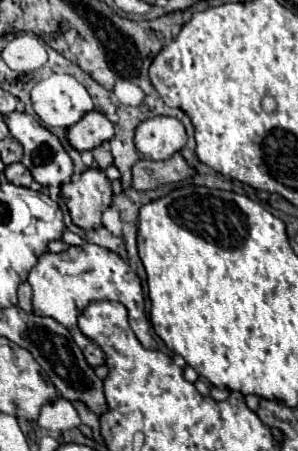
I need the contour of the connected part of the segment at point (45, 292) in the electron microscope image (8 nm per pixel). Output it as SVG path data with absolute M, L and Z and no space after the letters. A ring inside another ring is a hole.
M86 243L84 247L70 247L68 251L58 253L58 255L56 253L44 253L40 257L40 261L32 267L32 271L28 275L28 283L32 285L34 313L54 317L64 327L68 327L76 345L82 349L82 353L84 353L84 357L92 369L98 365L104 365L106 355L94 341L90 341L80 331L78 317L80 317L82 309L94 301L118 301L118 303L122 303L128 309L130 327L132 327L134 335L138 337L138 341L142 341L150 349L156 349L156 341L154 341L152 331L150 331L150 321L148 321L146 311L144 311L144 293L142 293L140 277L124 259L116 257L116 253L112 253L104 247L92 245L92 243Z

